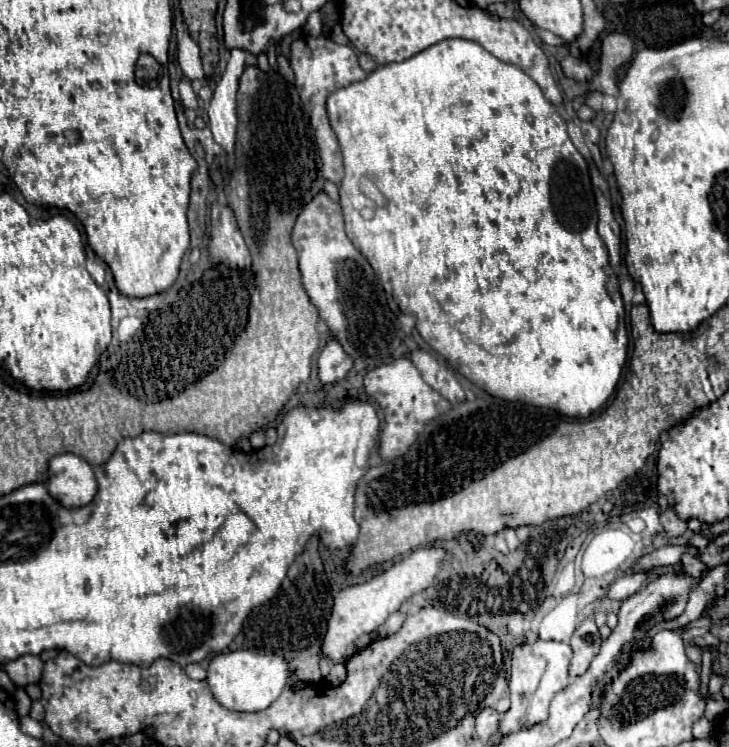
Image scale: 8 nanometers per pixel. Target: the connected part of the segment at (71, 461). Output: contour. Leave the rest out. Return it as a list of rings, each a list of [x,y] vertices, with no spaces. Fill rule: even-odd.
[[[58,454],[48,464],[48,492],[64,508],[78,508],[96,496],[96,478],[90,464],[76,454]]]

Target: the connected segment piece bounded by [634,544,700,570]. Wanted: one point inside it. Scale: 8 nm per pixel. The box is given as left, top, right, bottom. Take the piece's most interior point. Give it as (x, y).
(670, 555)

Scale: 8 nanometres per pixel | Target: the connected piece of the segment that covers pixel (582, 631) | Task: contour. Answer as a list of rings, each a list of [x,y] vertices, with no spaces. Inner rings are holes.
[[[584,620],[570,638],[570,646],[574,650],[570,662],[570,676],[580,676],[588,670],[594,656],[600,652],[600,632],[594,620]]]

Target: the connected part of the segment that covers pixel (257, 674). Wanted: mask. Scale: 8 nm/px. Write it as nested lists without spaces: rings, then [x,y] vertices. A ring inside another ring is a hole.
[[[234,650],[220,652],[208,664],[208,686],[216,702],[228,710],[236,712],[260,712],[266,710],[282,692],[288,680],[288,662],[273,652],[252,652],[252,650]]]

